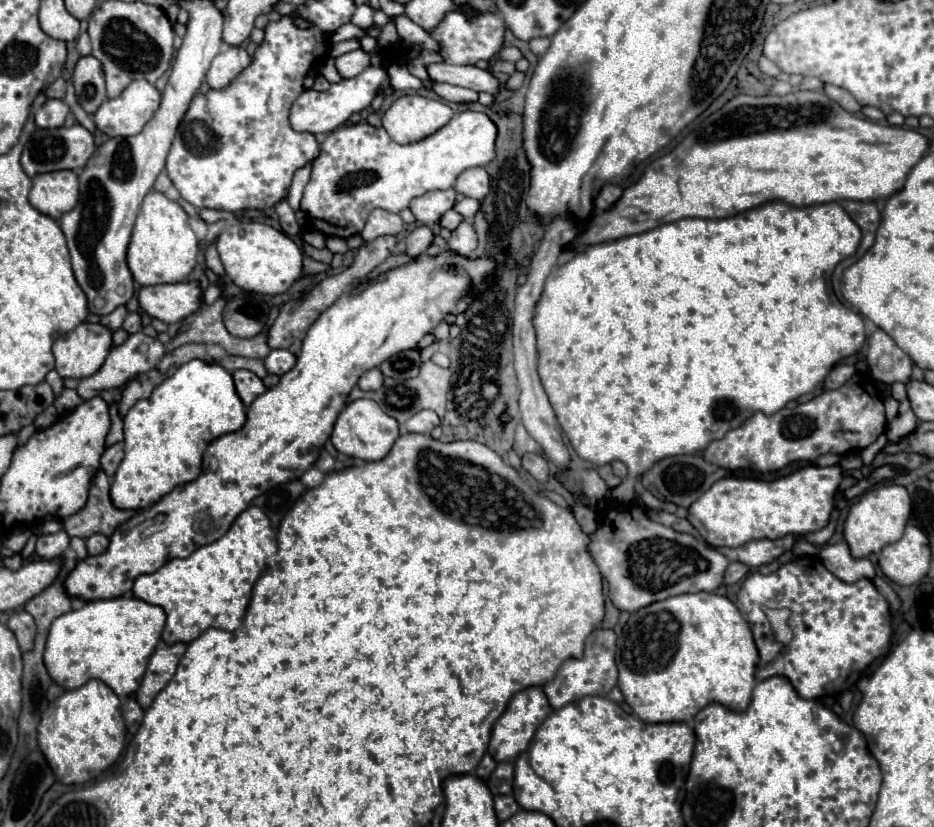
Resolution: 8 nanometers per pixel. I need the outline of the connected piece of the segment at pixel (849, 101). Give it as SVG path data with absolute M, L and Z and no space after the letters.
M826 85L824 87L824 93L832 99L832 101L836 101L840 107L844 107L846 111L850 111L850 113L860 113L860 105L858 105L858 101L852 97L852 93L848 93L846 89L840 89L840 87L836 87L836 85Z

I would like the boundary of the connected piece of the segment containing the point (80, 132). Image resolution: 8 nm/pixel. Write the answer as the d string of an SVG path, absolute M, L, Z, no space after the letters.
M80 123L72 127L58 127L58 129L36 129L24 145L20 163L28 177L36 177L40 173L50 173L50 171L60 171L60 169L80 171L84 169L84 165L88 163L88 157L92 157L94 151L96 151L94 137Z

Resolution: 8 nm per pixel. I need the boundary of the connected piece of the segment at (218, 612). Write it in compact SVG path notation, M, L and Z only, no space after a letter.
M252 505L236 517L222 539L198 547L186 559L170 559L150 575L140 575L134 581L132 593L136 599L164 609L168 619L162 631L162 641L166 645L188 645L210 627L232 633L240 627L250 603L252 587L264 571L266 561L276 555L276 549L276 531L272 529L270 519L260 507Z

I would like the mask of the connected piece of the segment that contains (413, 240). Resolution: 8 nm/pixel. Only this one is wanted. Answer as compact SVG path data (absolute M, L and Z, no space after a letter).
M422 225L422 227L416 227L408 237L406 237L406 255L410 257L418 257L420 253L424 253L428 249L428 245L432 243L434 239L434 233Z

